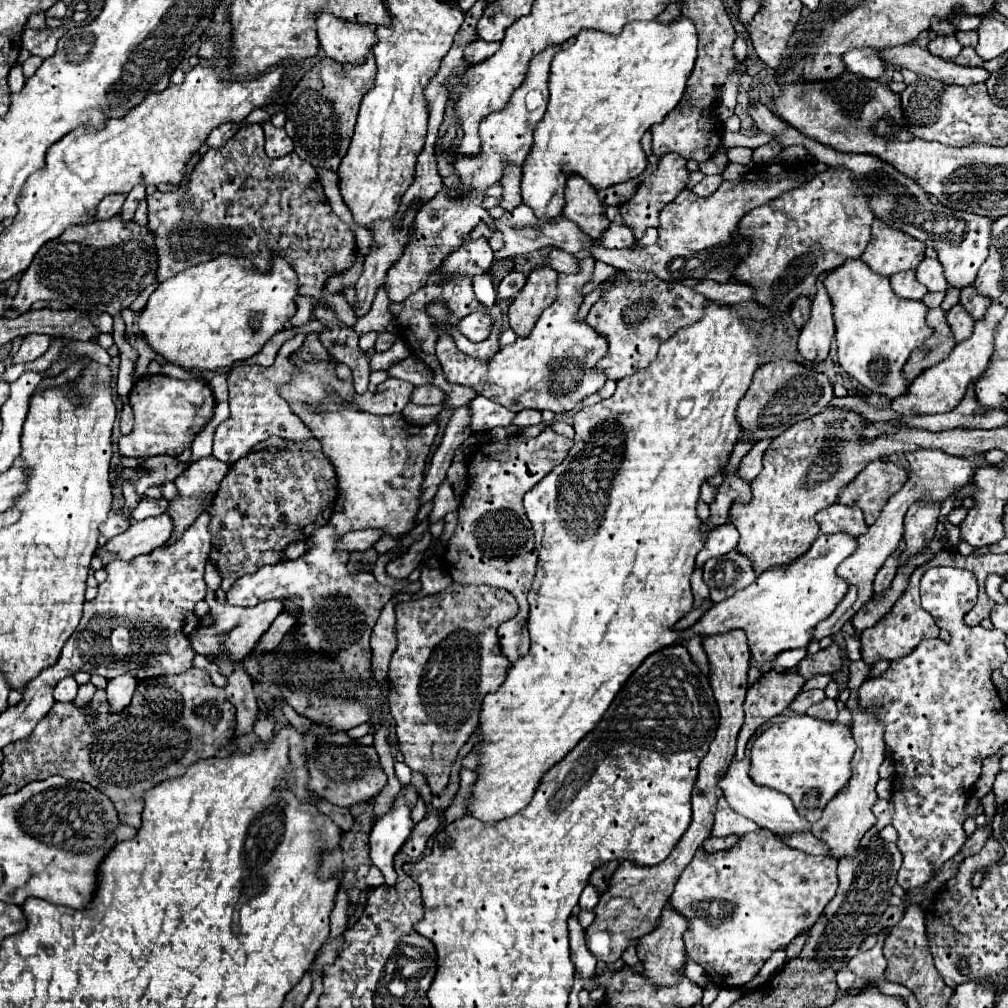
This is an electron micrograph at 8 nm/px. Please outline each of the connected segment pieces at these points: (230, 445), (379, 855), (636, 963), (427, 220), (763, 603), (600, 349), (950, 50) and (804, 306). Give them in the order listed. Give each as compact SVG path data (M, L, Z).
M297 334L295 338L287 340L287 342L281 346L281 350L279 350L279 354L277 354L277 358L275 358L275 364L269 366L269 368L265 368L265 366L239 366L239 368L233 368L233 370L229 372L227 382L229 382L231 418L225 420L223 424L219 424L217 430L215 430L215 440L213 440L213 456L215 456L215 458L219 458L221 462L227 462L227 464L233 464L233 462L237 462L239 458L247 456L247 454L249 454L249 448L251 448L253 444L257 444L257 442L261 442L261 440L267 440L269 436L281 436L281 438L293 440L293 442L305 442L305 440L315 438L315 436L311 434L311 428L305 426L305 422L291 410L289 402L283 400L281 394L279 394L279 388L287 386L287 384L293 380L293 376L299 374L299 368L289 362L289 352L295 352L295 350L303 344L303 340L305 340L305 334Z
M405 784L403 792L395 798L391 810L381 816L369 838L371 846L371 860L373 864L383 872L385 884L395 884L394 857L403 846L403 842L409 838L413 820L411 820L411 808L419 800L419 790L413 784Z
M629 946L625 952L623 952L623 962L627 964L627 966L631 966L631 968L635 968L635 970L643 970L643 964L641 964L641 960L637 958L637 954L635 954L635 946Z
M551 44L543 52L539 52L531 62L527 76L523 84L511 94L505 108L489 114L483 118L479 126L481 136L481 150L475 156L459 156L453 164L455 174L459 176L459 186L455 188L459 196L449 196L451 188L443 186L443 190L431 198L431 202L425 202L415 216L415 232L411 234L409 244L403 250L403 256L389 268L387 274L387 288L389 288L389 300L401 302L415 290L419 290L427 282L427 274L445 260L445 256L455 250L461 242L467 230L473 230L479 222L491 224L495 218L481 206L487 188L501 182L503 172L507 166L523 166L527 154L533 146L533 132L535 126L543 120L547 104L549 104L549 66L553 56L563 48L563 44Z
M847 532L837 534L819 534L811 548L787 564L785 568L771 568L759 574L759 578L747 588L735 592L731 598L717 602L709 612L705 612L703 620L699 620L689 634L693 636L711 636L723 634L735 628L743 628L747 632L751 662L755 662L763 672L771 670L773 658L791 648L807 648L815 626L829 618L837 604L845 598L849 590L849 582L839 578L837 566L849 558L857 548L857 538Z
M585 258L579 262L579 270L575 274L559 274L557 280L557 298L555 302L543 310L543 314L539 316L537 324L533 326L529 336L517 336L515 344L499 350L491 360L485 362L477 362L475 358L469 358L465 354L461 354L455 348L453 336L449 334L451 330L451 318L449 318L449 308L443 300L433 300L431 304L427 304L427 314L437 320L437 358L443 366L443 372L447 376L449 382L457 382L457 384L469 384L473 388L479 390L481 396L487 398L495 398L495 402L519 412L523 408L537 408L537 410L553 410L553 412L567 412L573 410L583 398L599 392L605 384L603 374L599 374L599 370L595 370L595 362L599 362L599 358L603 358L603 354L607 354L607 340L603 338L603 334L599 334L593 326L587 326L585 320L577 320L579 308L583 304L583 288L585 284L591 282L593 278L593 268L595 268L595 260L593 258Z
M937 36L935 40L929 42L927 48L933 56L939 56L943 60L953 60L963 50L963 46L959 46L955 36Z
M799 296L793 304L791 304L791 318L793 318L793 322L795 322L795 326L797 328L801 328L805 322L807 322L807 318L809 318L809 308L811 308L811 300L807 298L807 296Z

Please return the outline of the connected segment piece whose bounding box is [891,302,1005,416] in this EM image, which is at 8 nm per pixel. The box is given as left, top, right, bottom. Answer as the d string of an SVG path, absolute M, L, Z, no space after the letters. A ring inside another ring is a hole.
M991 302L991 306L987 308L987 314L975 322L973 334L967 340L959 342L953 348L953 352L949 354L949 358L945 358L943 362L921 372L909 384L907 392L891 402L891 408L903 416L907 416L907 414L943 414L947 410L953 410L965 396L967 386L983 374L983 370L993 354L993 330L1003 316L1005 316L1005 306L999 306L999 302Z

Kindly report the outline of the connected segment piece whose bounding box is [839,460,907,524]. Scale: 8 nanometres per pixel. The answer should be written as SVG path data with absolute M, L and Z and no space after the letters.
M875 460L867 464L851 484L847 484L839 496L839 502L861 508L865 522L871 524L887 504L889 496L903 488L903 482L907 482L905 468L893 462Z

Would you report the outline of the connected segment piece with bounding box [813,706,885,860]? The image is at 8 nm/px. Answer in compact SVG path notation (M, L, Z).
M857 706L857 708L851 710L851 716L853 716L851 732L853 732L853 738L857 742L857 750L855 750L855 756L851 760L853 776L849 780L849 788L843 790L839 796L835 796L823 808L821 818L813 824L813 834L829 844L831 856L837 858L837 860L843 858L843 856L855 854L863 834L871 826L875 826L875 816L871 812L871 806L877 802L875 784L879 782L879 766L885 760L885 742L883 742L885 726L877 718L877 712L879 712L879 706L867 706L867 708Z

